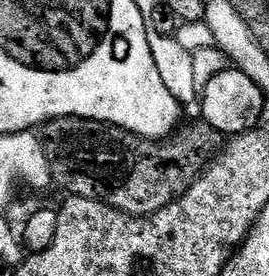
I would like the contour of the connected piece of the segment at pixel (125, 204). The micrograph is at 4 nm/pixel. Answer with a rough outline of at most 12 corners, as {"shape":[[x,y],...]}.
{"shape":[[74,115],[44,124],[53,183],[142,217],[222,150],[209,121],[164,141]]}

